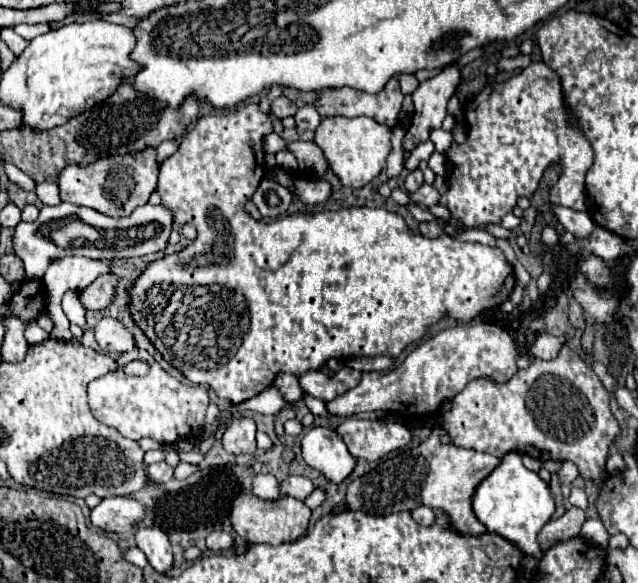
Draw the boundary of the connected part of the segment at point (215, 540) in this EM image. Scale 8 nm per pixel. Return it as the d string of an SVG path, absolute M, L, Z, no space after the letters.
M213 531L209 537L207 537L207 547L211 551L229 551L233 549L235 541L233 541L233 535L227 533L227 531Z

